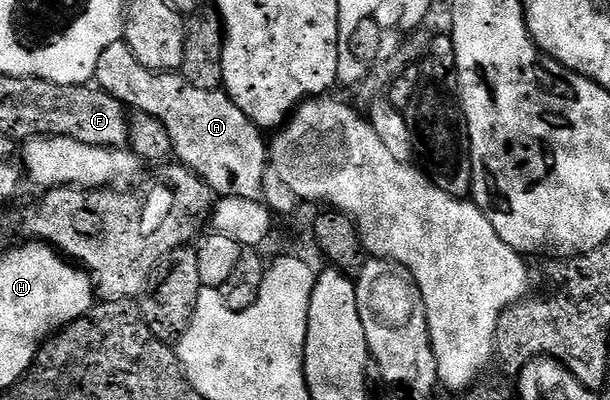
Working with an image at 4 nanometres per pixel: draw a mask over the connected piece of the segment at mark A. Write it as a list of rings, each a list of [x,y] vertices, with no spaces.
[[[123,39],[102,50],[94,80],[119,104],[154,114],[166,126],[166,134],[170,134],[175,159],[199,180],[204,180],[217,197],[263,201],[263,174],[270,168],[266,136],[234,106],[227,92],[198,90],[198,86],[190,86],[190,82],[175,72],[155,72],[142,66]]]

